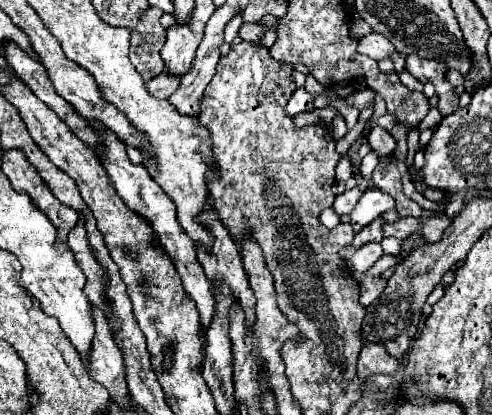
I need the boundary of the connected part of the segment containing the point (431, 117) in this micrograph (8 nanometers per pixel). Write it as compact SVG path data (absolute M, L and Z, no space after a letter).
M430 108L430 112L426 114L426 118L418 124L418 130L422 132L422 130L428 130L428 128L434 128L440 120L442 120L442 116L440 116L438 108Z

